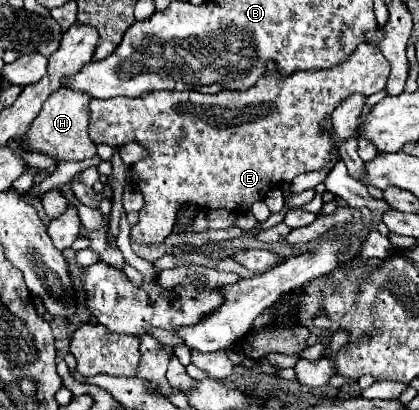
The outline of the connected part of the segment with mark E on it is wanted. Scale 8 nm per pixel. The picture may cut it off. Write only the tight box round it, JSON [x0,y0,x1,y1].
[88,44,390,246]

